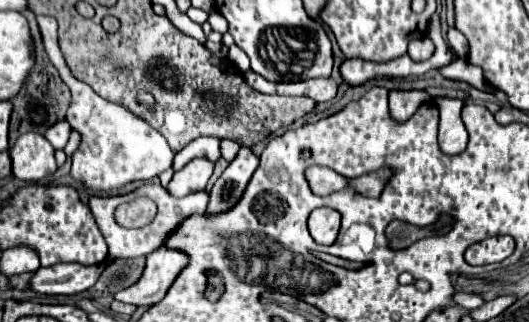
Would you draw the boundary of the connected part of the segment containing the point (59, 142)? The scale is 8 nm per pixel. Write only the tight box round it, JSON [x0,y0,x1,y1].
[46,121,70,149]

